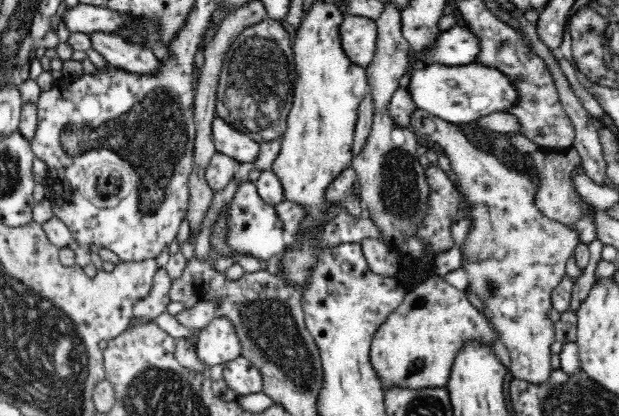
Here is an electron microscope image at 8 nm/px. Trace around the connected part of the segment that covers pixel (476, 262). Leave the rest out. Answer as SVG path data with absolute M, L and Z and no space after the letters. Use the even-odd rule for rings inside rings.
M414 108L407 129L425 143L435 142L440 145L440 149L450 159L452 170L458 175L462 191L472 207L474 222L463 244L463 267L468 275L470 289L484 300L487 316L510 351L509 372L514 379L536 385L547 383L553 371L550 365L550 344L555 340L553 323L548 319L548 310L552 308L553 291L565 276L566 262L581 243L578 233L560 222L543 216L535 206L537 184L526 174L508 170L491 152L474 148L463 131L454 123L442 120L421 108Z

